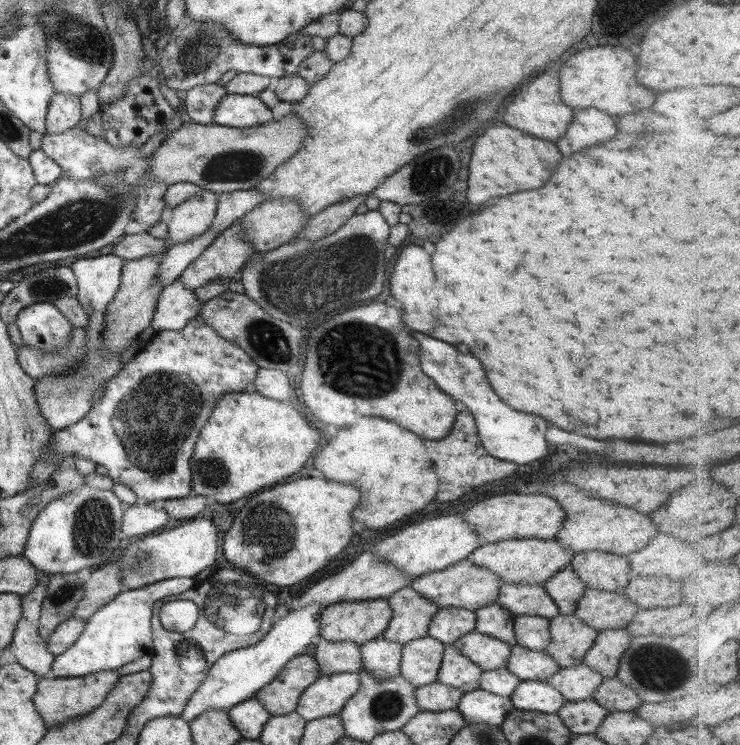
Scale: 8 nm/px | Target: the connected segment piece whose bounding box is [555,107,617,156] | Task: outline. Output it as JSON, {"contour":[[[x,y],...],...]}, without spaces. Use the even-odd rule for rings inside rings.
{"contour":[[[587,107],[581,110],[573,110],[565,133],[557,139],[556,146],[559,154],[573,154],[585,146],[593,146],[597,142],[609,140],[615,132],[616,118],[605,114],[597,108]]]}

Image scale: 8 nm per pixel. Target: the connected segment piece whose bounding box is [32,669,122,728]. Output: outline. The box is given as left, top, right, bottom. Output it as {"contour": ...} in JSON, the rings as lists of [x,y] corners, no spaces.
{"contour":[[[117,669],[103,670],[97,673],[71,678],[45,676],[38,679],[32,701],[35,710],[39,713],[41,719],[43,719],[46,728],[57,726],[65,723],[65,721],[69,721],[69,719],[85,715],[89,711],[97,708],[107,696],[109,690],[115,686],[115,682],[121,677]]]}

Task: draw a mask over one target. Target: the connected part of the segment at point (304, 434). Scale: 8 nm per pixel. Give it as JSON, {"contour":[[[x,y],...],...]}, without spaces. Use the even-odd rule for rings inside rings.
{"contour":[[[227,392],[213,405],[213,412],[207,418],[203,428],[199,430],[199,438],[193,446],[193,456],[189,457],[191,468],[190,493],[195,492],[199,496],[213,498],[215,502],[227,504],[233,500],[239,500],[247,494],[259,492],[263,488],[269,488],[287,476],[295,474],[311,456],[311,452],[319,444],[319,434],[313,430],[305,418],[287,406],[285,401],[269,400],[254,392]]]}

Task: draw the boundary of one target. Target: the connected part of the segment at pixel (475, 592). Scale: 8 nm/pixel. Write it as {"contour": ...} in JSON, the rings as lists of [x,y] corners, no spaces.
{"contour":[[[467,559],[455,562],[443,570],[425,573],[409,582],[413,590],[421,597],[429,599],[439,609],[457,607],[470,611],[496,603],[500,585],[497,575],[487,569],[476,567]]]}

